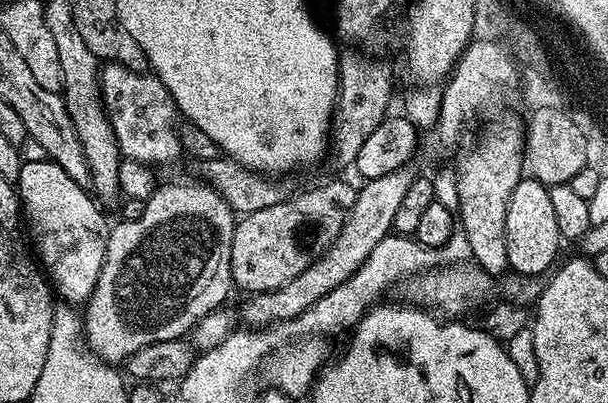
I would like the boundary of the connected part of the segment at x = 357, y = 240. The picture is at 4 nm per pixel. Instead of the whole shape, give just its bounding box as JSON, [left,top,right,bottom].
[240,167,416,330]

